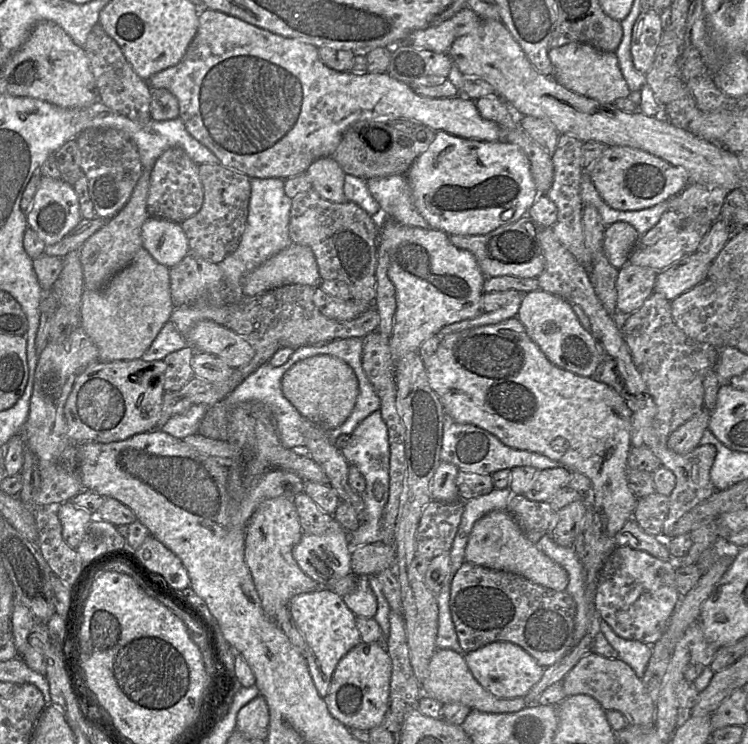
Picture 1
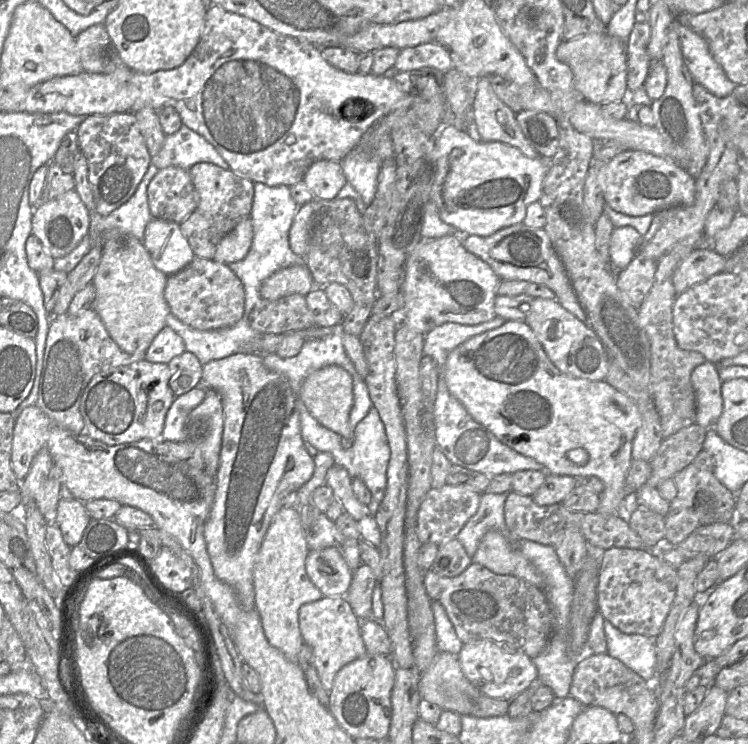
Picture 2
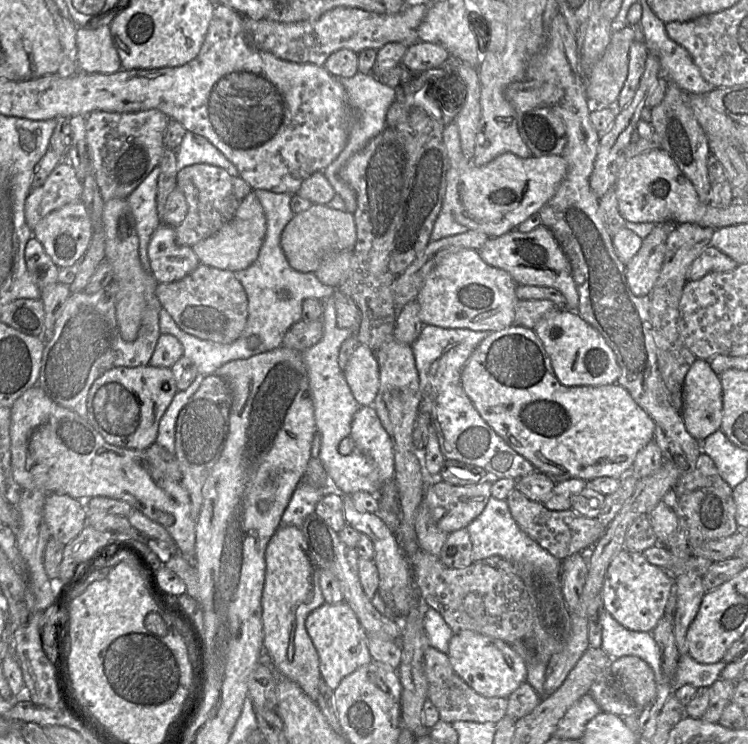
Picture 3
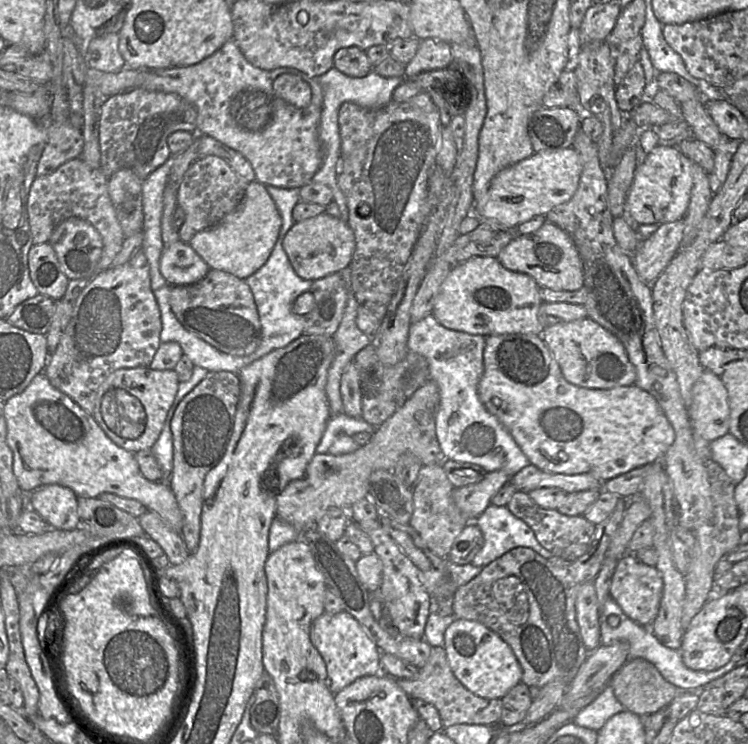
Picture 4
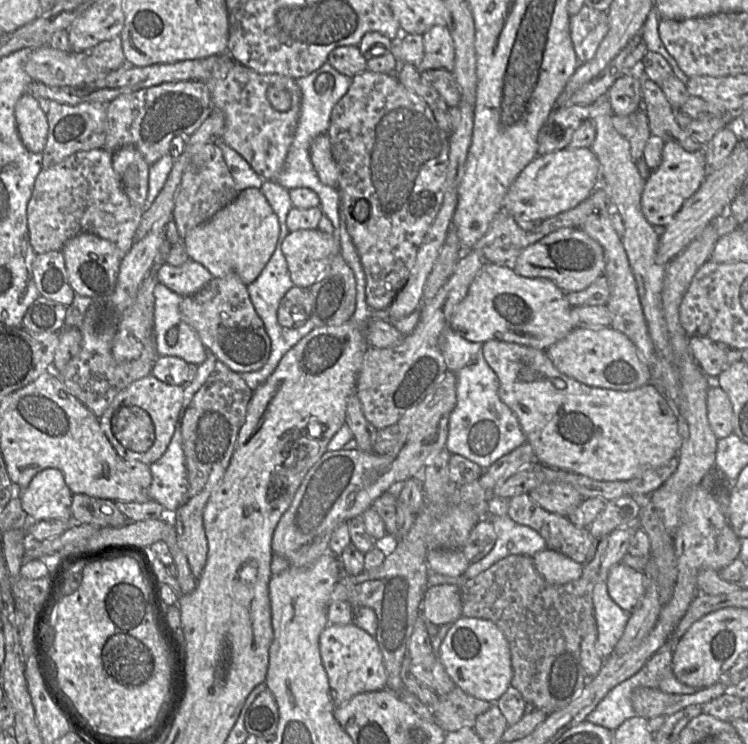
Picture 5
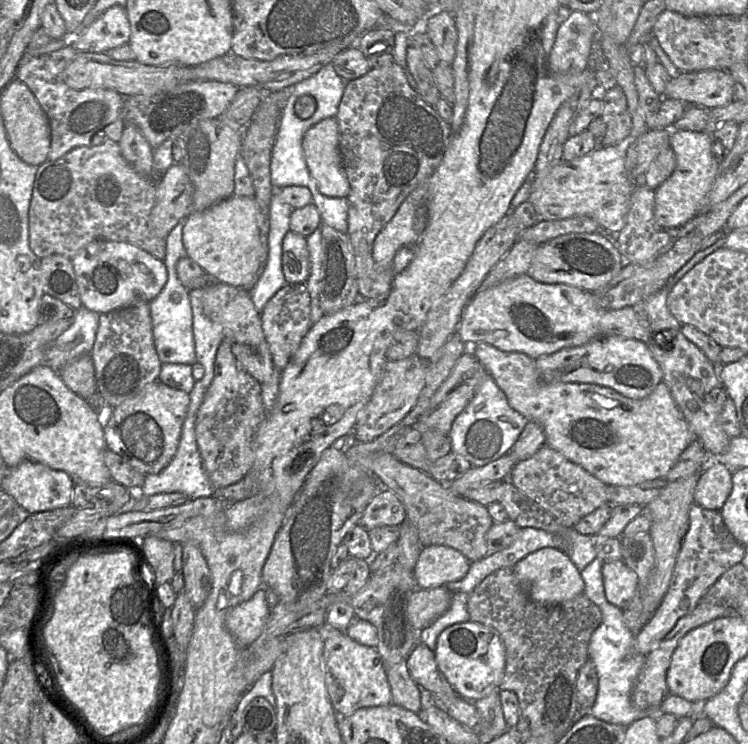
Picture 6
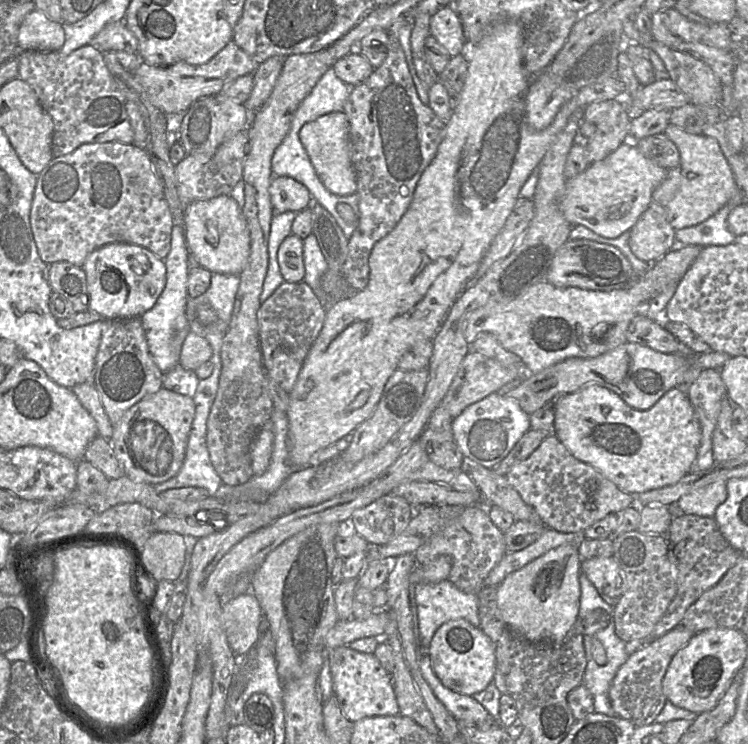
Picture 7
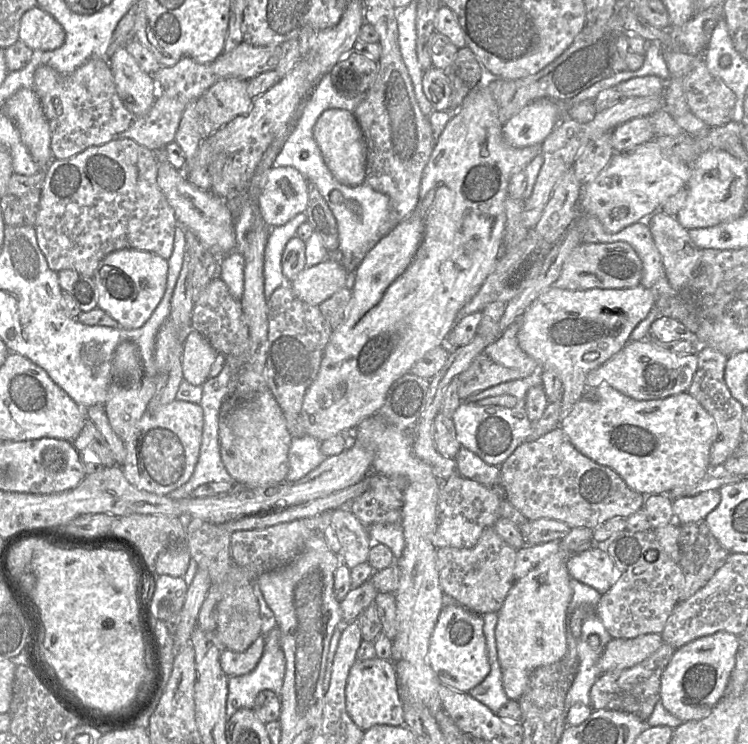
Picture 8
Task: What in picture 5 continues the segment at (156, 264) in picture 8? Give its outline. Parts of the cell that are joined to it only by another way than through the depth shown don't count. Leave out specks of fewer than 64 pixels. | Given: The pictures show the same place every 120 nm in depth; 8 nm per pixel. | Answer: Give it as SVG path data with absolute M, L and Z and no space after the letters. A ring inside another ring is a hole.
M82 233L71 238L64 245L62 253L69 284L76 294L94 299L114 291L123 257L115 244L94 234ZM192 259L178 267L162 264L157 268L157 277L159 283L182 297L195 294L214 278L206 267Z

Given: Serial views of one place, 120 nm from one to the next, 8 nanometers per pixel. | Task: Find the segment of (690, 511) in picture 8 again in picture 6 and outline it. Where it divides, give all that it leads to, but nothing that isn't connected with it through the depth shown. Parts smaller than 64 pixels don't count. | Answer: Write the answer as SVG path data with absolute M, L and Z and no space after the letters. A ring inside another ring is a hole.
M716 461L704 470L694 490L694 503L720 511L732 491L732 472Z

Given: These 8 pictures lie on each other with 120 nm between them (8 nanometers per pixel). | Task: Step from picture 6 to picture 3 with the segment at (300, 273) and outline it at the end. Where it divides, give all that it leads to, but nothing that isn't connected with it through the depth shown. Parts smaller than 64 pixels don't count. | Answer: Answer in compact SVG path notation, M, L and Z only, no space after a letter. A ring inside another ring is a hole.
M312 204L307 210L295 214L281 236L281 246L290 266L299 272L315 272L330 254L352 250L356 243L354 214L337 210L327 204Z

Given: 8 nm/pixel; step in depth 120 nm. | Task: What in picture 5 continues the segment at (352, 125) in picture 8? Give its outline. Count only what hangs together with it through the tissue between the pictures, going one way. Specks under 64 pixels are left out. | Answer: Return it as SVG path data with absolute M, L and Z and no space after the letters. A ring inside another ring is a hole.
M328 132L313 139L310 145L310 158L320 181L325 185L338 188L338 167L332 153Z

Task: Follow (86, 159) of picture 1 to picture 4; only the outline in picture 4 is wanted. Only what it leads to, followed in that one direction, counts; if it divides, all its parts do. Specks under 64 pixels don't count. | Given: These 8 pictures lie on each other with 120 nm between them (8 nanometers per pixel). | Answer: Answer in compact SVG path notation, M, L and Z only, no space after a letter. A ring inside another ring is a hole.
M137 88L108 98L100 109L100 169L108 179L121 169L130 169L144 181L172 156L168 137L179 130L197 132L197 119L196 107L174 93Z

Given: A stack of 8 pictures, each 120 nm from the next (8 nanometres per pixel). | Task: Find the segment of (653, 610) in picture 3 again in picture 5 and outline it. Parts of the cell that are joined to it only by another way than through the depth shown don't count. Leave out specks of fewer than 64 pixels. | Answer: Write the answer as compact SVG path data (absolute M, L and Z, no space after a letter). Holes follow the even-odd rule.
M618 563L609 570L606 585L612 600L623 611L631 614L637 609L644 595L645 577L642 571Z

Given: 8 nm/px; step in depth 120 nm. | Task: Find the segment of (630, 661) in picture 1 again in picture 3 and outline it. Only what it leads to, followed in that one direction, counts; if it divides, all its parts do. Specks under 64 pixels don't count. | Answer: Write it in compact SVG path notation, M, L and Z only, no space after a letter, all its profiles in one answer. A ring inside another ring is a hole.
M602 611L601 625L601 648L610 658L637 656L651 667L657 684L663 683L660 648L651 632L629 630L607 611Z

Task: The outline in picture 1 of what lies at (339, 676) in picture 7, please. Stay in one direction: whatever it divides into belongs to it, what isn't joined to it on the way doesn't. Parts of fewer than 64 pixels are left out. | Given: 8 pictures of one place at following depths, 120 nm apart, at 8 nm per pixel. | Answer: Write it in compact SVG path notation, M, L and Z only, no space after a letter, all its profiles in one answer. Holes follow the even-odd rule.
M324 587L296 595L289 603L289 610L307 643L305 658L314 684L319 694L325 698L337 664L351 649L362 642L357 628L357 617L347 607L343 597Z

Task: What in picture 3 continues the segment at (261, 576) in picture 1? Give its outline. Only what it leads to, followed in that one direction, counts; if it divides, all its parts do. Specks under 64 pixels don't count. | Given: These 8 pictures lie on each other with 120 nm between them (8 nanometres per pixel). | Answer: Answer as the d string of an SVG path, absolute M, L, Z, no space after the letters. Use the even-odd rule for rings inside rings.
M280 526L265 552L266 573L262 593L263 649L277 674L296 682L314 701L321 681L318 652L308 635L307 616L324 604L318 569L312 563L304 535L295 526Z

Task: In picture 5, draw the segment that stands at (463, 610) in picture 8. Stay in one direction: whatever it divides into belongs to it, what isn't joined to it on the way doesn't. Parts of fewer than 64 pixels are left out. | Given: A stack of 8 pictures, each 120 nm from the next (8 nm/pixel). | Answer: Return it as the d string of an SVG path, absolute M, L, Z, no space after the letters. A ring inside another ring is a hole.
M461 616L441 642L438 657L455 686L475 698L496 703L510 687L513 670L509 644L489 620Z

